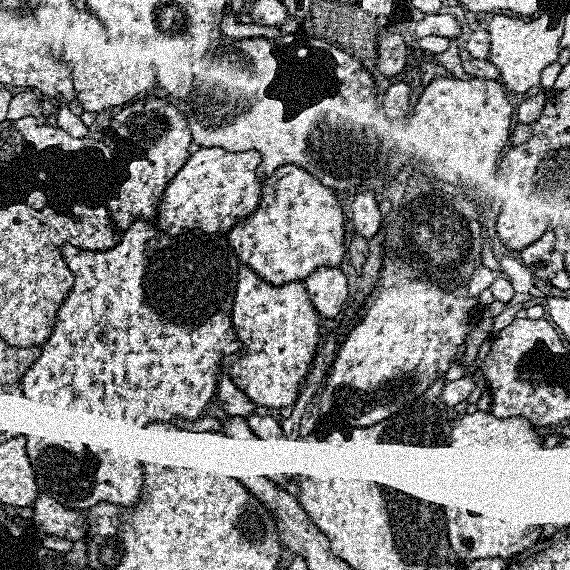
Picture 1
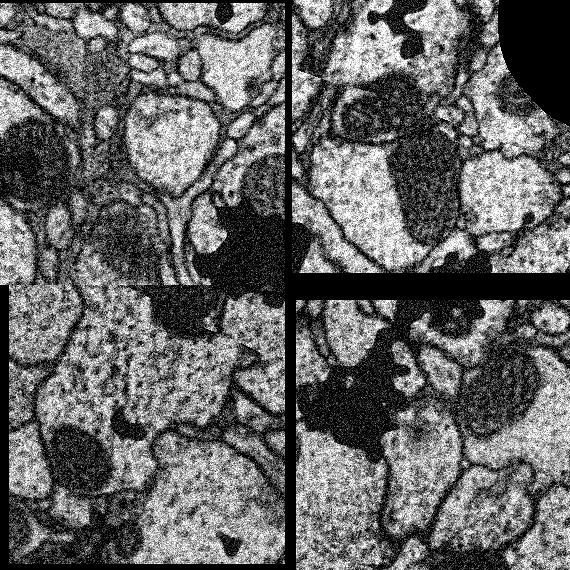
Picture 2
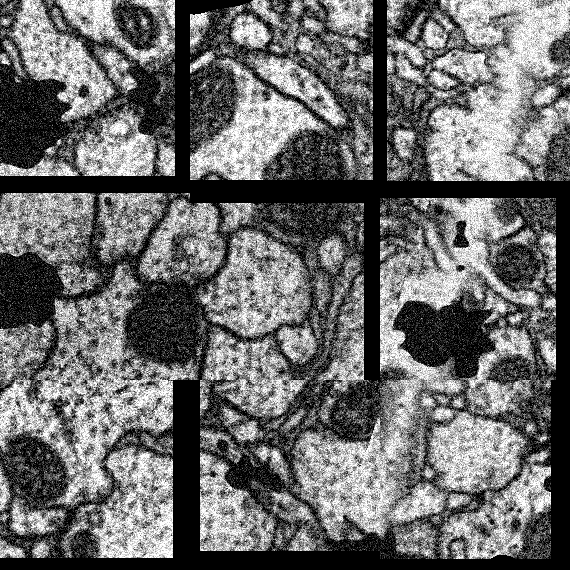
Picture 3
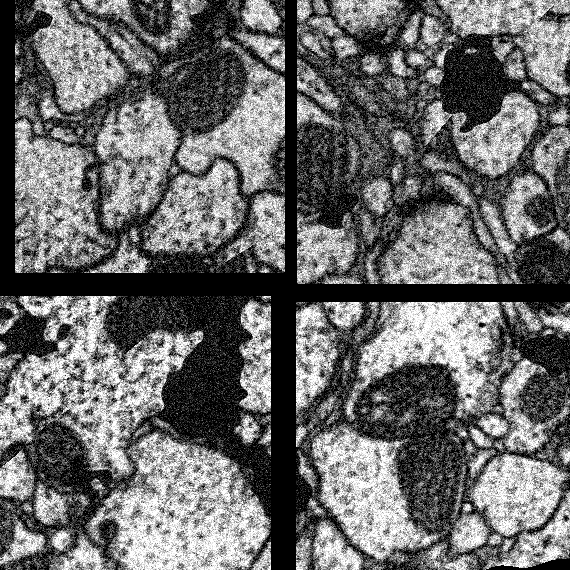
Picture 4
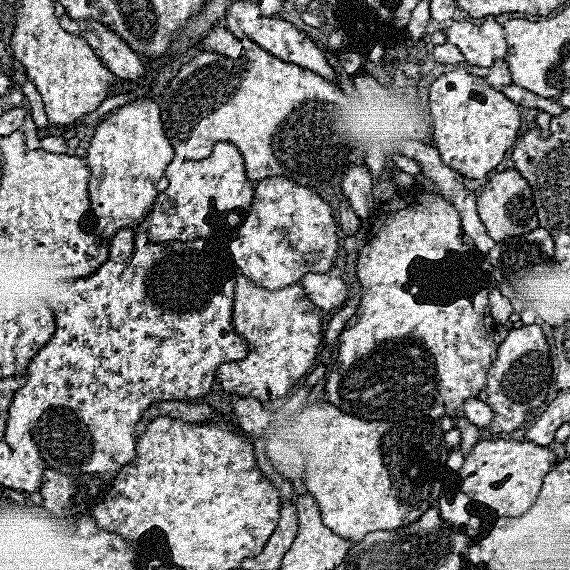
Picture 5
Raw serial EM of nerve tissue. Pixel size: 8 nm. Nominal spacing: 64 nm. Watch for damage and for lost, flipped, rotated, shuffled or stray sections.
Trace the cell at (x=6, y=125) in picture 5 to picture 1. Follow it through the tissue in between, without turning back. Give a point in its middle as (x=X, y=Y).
(x=25, y=104)

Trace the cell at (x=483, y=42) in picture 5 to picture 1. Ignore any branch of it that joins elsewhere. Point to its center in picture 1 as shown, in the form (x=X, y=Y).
(x=445, y=26)

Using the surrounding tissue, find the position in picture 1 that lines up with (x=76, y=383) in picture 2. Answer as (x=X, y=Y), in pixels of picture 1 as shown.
(x=64, y=364)

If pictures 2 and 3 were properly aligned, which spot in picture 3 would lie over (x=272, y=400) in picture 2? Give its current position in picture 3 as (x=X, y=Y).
(x=255, y=406)

